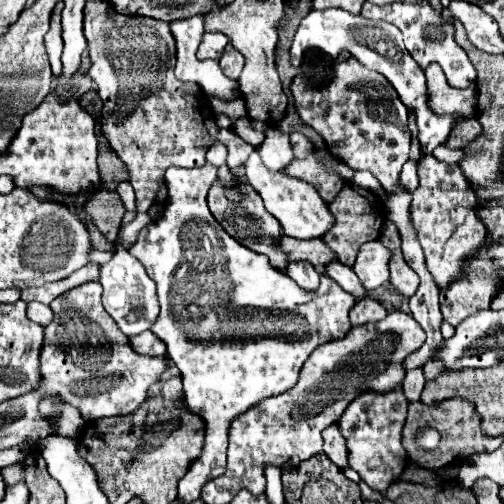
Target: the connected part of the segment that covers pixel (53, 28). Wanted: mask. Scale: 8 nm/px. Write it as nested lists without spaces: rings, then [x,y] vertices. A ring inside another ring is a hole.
[[[62,2],[54,8],[52,12],[52,20],[50,20],[50,30],[44,38],[48,56],[50,56],[50,66],[54,72],[54,78],[60,76],[62,64],[60,64],[60,54],[62,54],[62,26],[60,26],[60,12],[62,12]]]

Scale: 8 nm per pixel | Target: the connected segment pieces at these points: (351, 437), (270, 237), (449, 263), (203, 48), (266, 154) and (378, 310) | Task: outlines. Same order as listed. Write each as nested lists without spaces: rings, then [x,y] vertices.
[[[398,384],[390,392],[368,390],[348,404],[338,422],[340,434],[344,436],[348,448],[348,466],[354,468],[360,474],[360,478],[378,492],[386,492],[386,488],[392,482],[400,480],[400,474],[408,464],[408,456],[400,444],[402,426],[406,420],[406,408],[408,400],[404,396],[402,384]]]
[[[236,168],[234,170],[236,176],[240,176],[240,188],[220,188],[220,184],[214,184],[208,192],[208,208],[212,212],[212,216],[226,228],[226,232],[230,236],[234,236],[240,244],[244,244],[246,248],[266,254],[272,262],[274,268],[284,270],[288,260],[284,258],[284,252],[278,250],[278,238],[282,234],[282,226],[280,222],[264,208],[262,198],[250,188],[246,176],[244,176],[244,168]]]
[[[426,154],[418,162],[418,178],[420,178],[420,184],[412,192],[410,222],[424,250],[426,270],[432,274],[436,286],[440,290],[446,290],[452,286],[452,282],[468,278],[466,264],[470,262],[470,258],[482,246],[490,248],[492,244],[496,244],[496,240],[488,236],[488,230],[482,218],[478,216],[480,198],[476,190],[468,184],[458,164],[452,166],[452,164],[440,162],[432,154]]]
[[[204,32],[196,56],[198,56],[200,60],[206,60],[206,58],[220,60],[220,56],[222,56],[222,52],[224,52],[224,48],[226,48],[228,42],[230,42],[230,40],[228,40],[224,34],[218,34],[218,32],[216,32],[216,34],[208,34],[208,32]]]
[[[274,126],[266,132],[266,140],[256,148],[256,152],[270,170],[282,170],[294,158],[288,134],[276,130]]]
[[[374,298],[358,300],[354,304],[354,308],[350,310],[352,326],[360,326],[360,324],[368,324],[368,322],[380,322],[384,316],[386,316],[386,308]]]

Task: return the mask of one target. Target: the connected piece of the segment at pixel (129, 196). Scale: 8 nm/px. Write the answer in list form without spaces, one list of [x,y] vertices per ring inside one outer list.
[[[120,182],[118,188],[116,188],[116,192],[120,194],[120,198],[122,198],[126,210],[134,210],[134,200],[136,200],[136,198],[134,198],[132,184],[130,184],[130,182]]]

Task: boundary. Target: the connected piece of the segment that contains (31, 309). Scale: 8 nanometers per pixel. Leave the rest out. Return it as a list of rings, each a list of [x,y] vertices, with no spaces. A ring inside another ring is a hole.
[[[32,302],[28,304],[28,318],[40,326],[48,326],[52,320],[54,320],[54,312],[50,306],[44,306],[44,304],[38,304],[38,302]]]

